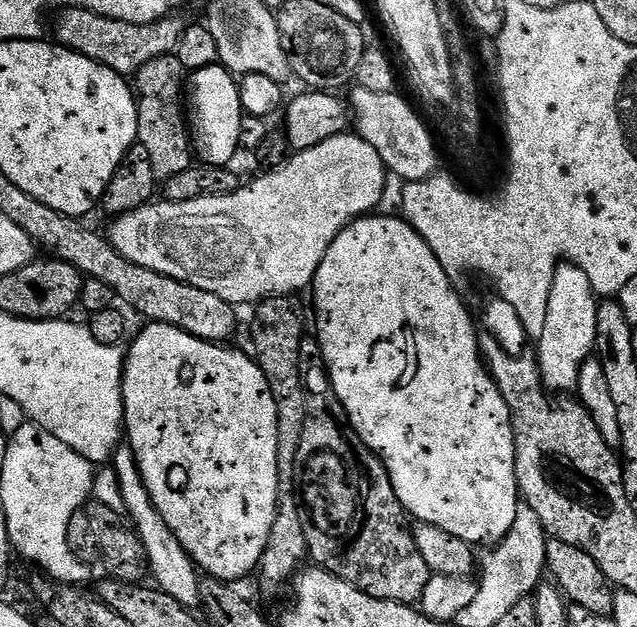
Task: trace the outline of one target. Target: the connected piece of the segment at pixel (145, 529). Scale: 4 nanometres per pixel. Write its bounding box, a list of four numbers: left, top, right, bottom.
[114,446,201,610]

